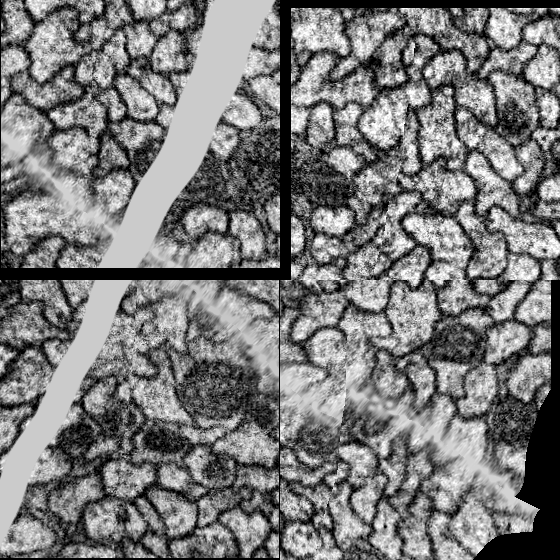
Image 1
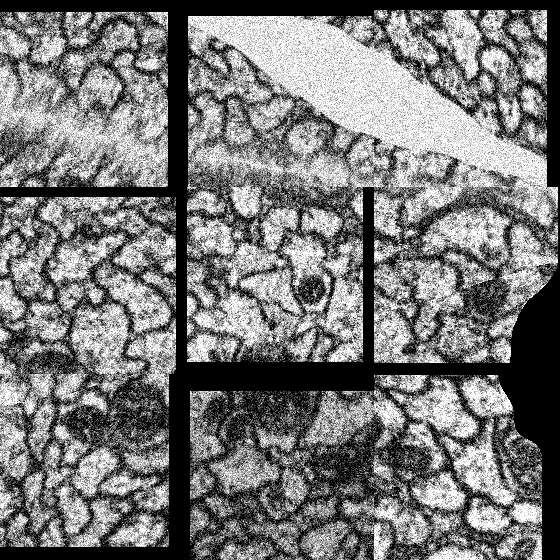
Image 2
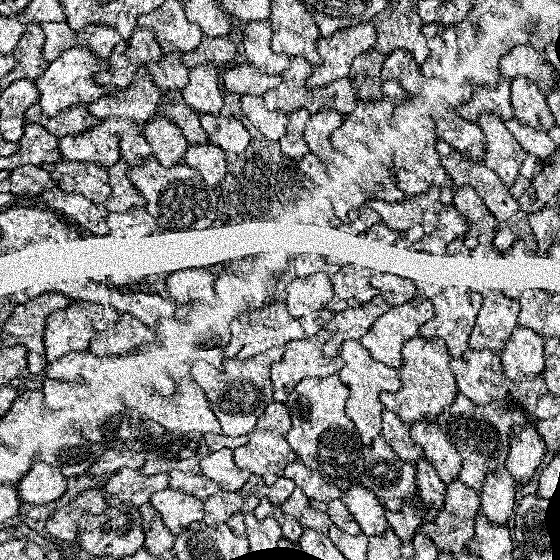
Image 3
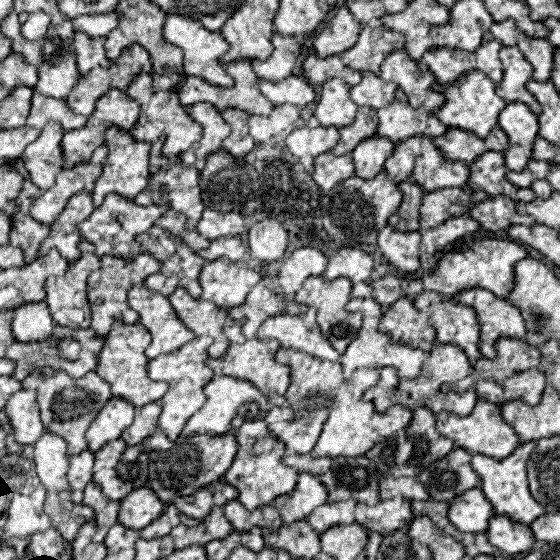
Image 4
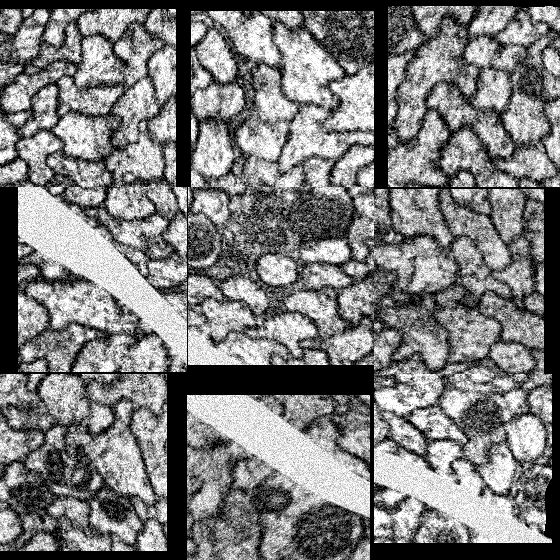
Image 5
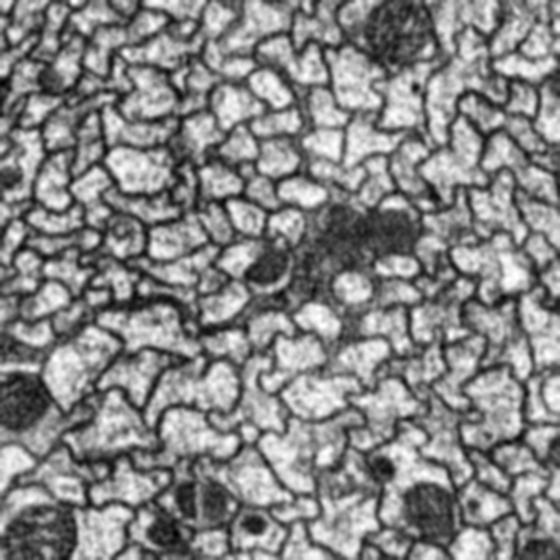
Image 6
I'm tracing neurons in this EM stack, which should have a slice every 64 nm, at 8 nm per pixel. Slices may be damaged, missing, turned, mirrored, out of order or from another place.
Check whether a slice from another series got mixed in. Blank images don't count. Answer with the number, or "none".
none

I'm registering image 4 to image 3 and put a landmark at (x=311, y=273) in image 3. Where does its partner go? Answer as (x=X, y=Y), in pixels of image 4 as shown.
(x=226, y=255)

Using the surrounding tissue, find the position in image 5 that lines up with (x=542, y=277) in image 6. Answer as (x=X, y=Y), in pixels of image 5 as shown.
(x=464, y=281)

